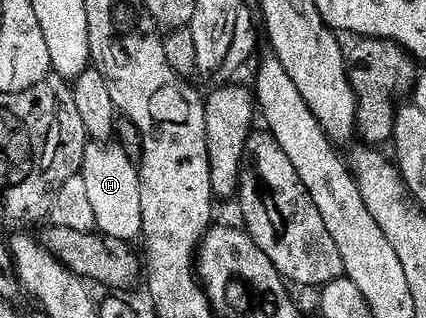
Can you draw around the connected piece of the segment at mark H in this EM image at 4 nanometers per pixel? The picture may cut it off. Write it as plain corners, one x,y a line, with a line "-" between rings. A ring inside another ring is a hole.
92,143
84,156
82,176
86,179
97,230
106,237
135,242
135,237
137,240
142,234
142,191
137,162
131,161
118,143

